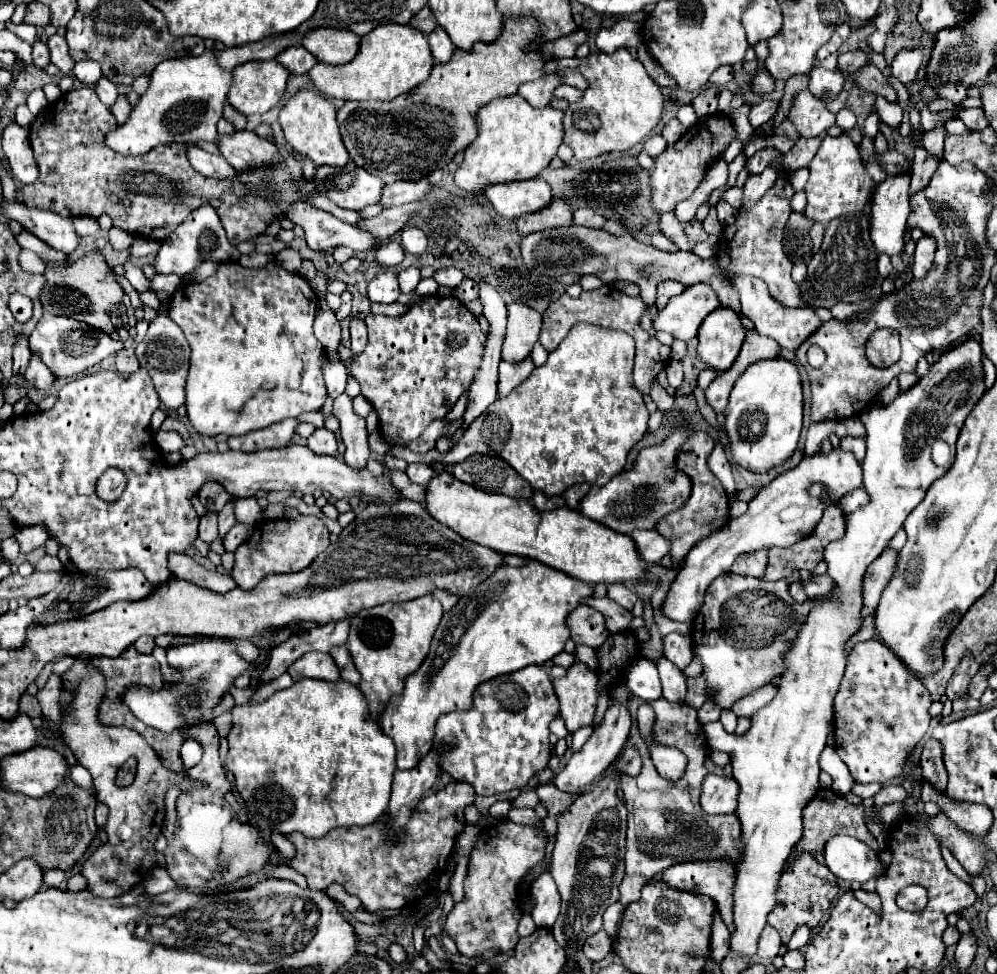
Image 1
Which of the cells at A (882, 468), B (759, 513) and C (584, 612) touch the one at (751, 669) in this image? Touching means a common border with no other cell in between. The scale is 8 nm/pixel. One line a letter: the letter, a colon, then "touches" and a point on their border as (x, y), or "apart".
A: touches (797, 634)
B: touches (706, 591)
C: apart

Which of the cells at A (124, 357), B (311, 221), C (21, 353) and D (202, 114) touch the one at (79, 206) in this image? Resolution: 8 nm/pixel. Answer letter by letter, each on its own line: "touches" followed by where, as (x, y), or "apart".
A: apart
B: touches (293, 204)
C: apart
D: touches (136, 154)

